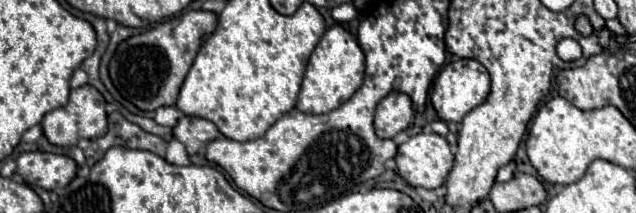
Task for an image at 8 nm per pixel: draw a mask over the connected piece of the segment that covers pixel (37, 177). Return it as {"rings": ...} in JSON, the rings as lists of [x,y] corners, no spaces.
{"rings":[[[21,153],[17,157],[17,175],[27,185],[37,185],[47,191],[57,187],[67,187],[77,171],[77,165],[71,157],[53,155],[53,153]]]}

